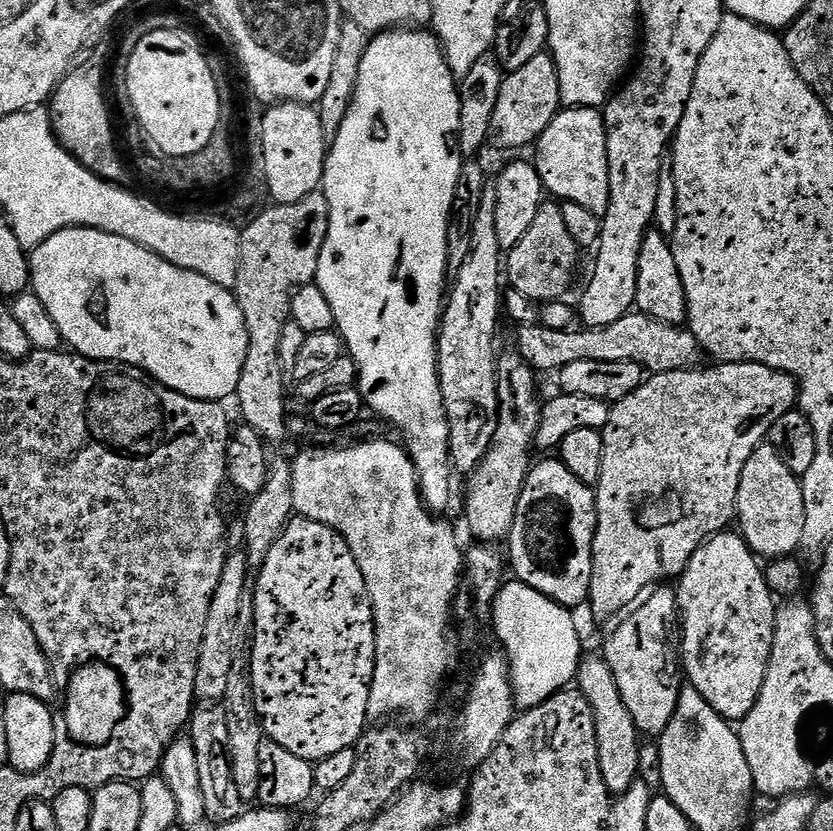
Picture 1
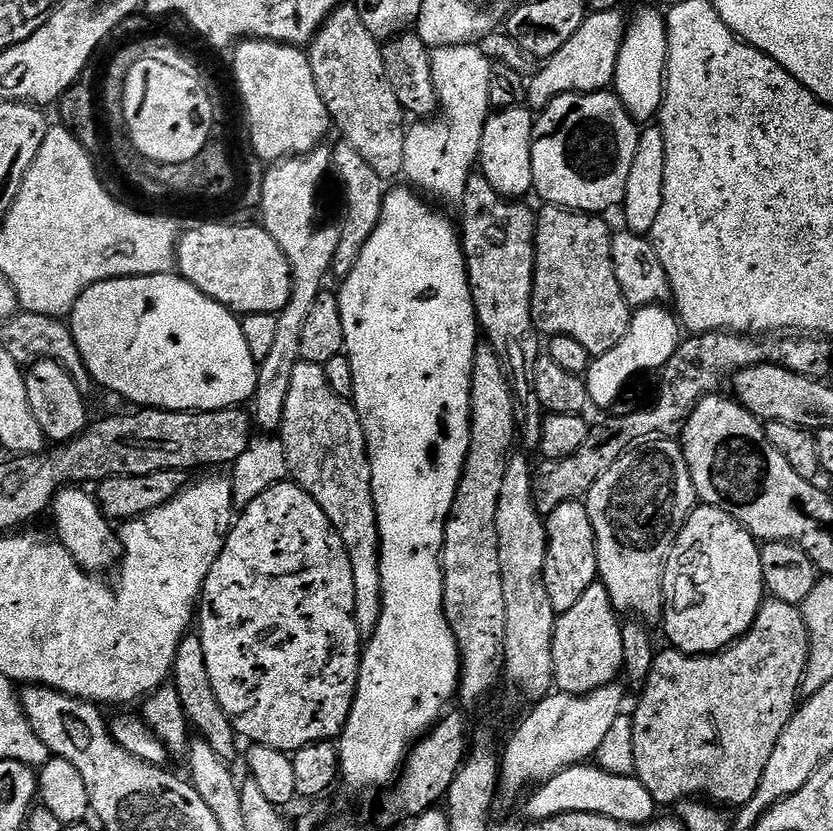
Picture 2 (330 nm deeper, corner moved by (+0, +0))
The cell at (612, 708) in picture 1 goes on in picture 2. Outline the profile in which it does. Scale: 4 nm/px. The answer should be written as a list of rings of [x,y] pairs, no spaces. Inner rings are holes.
[[[599,582],[592,584],[573,608],[557,615],[552,643],[552,679],[559,691],[571,696],[588,696],[602,686],[617,683],[616,675],[621,675],[624,667],[621,623],[606,586]]]

